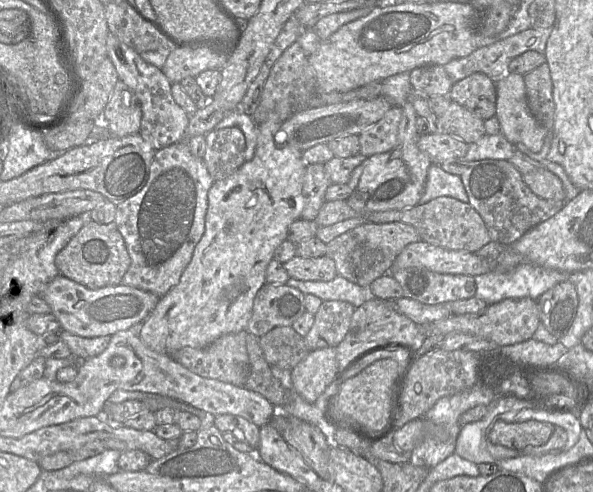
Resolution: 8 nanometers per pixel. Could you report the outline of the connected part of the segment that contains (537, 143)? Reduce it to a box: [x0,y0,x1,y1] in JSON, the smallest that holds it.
[496,72,548,152]

